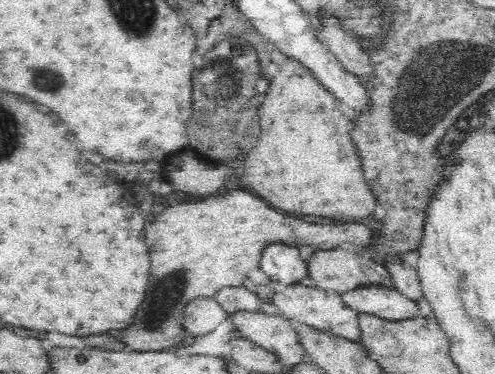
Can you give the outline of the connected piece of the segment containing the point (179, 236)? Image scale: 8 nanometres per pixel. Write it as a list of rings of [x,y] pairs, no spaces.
[[[229,189],[222,195],[206,196],[200,202],[178,203],[165,208],[157,218],[145,226],[147,229],[147,247],[149,247],[150,275],[149,291],[145,296],[145,303],[141,307],[141,315],[135,317],[135,325],[131,325],[125,331],[113,331],[111,335],[124,341],[130,351],[163,351],[169,350],[171,345],[179,342],[181,335],[167,337],[165,333],[157,333],[157,327],[161,331],[171,327],[183,327],[185,305],[195,297],[215,296],[222,288],[244,286],[247,274],[251,269],[260,268],[263,251],[273,245],[281,243],[296,249],[311,247],[317,249],[341,248],[339,243],[353,243],[353,249],[360,251],[371,243],[373,232],[361,221],[347,221],[347,223],[331,223],[331,225],[319,225],[319,223],[307,223],[297,217],[287,217],[275,209],[271,209],[265,201],[253,197],[248,189],[233,191]]]

